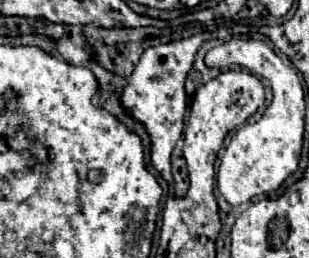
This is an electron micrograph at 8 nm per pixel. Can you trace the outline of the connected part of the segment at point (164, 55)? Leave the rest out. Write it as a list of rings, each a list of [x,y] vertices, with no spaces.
[[[203,33],[195,34],[188,39],[172,41],[166,45],[150,47],[142,53],[138,65],[134,67],[130,81],[120,93],[120,103],[124,111],[140,121],[150,137],[150,161],[154,169],[168,184],[173,184],[172,171],[170,171],[170,153],[177,141],[182,137],[184,130],[184,116],[187,113],[187,94],[184,93],[184,79],[190,71],[194,56],[204,41]]]

